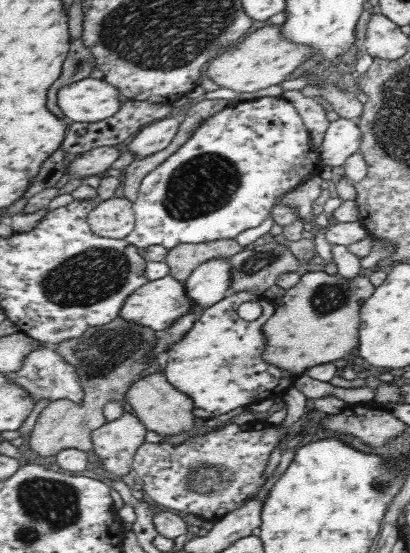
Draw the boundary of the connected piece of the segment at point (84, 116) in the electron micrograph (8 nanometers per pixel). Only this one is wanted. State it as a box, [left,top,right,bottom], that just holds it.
[58,77,120,122]

